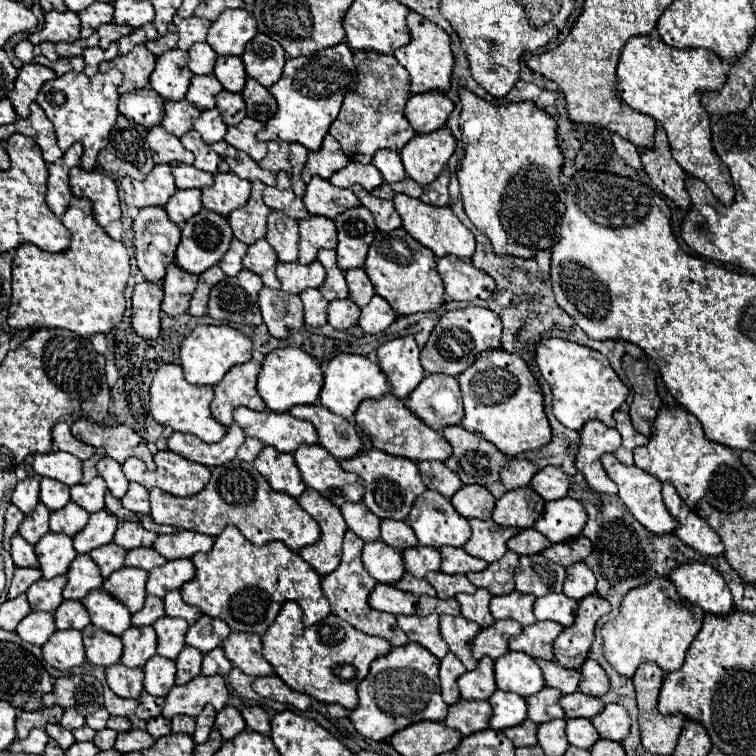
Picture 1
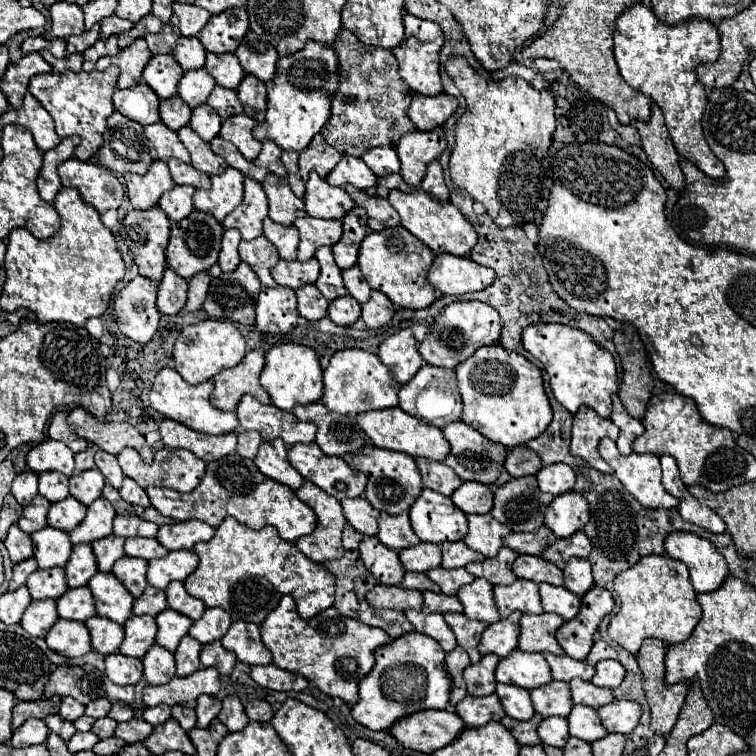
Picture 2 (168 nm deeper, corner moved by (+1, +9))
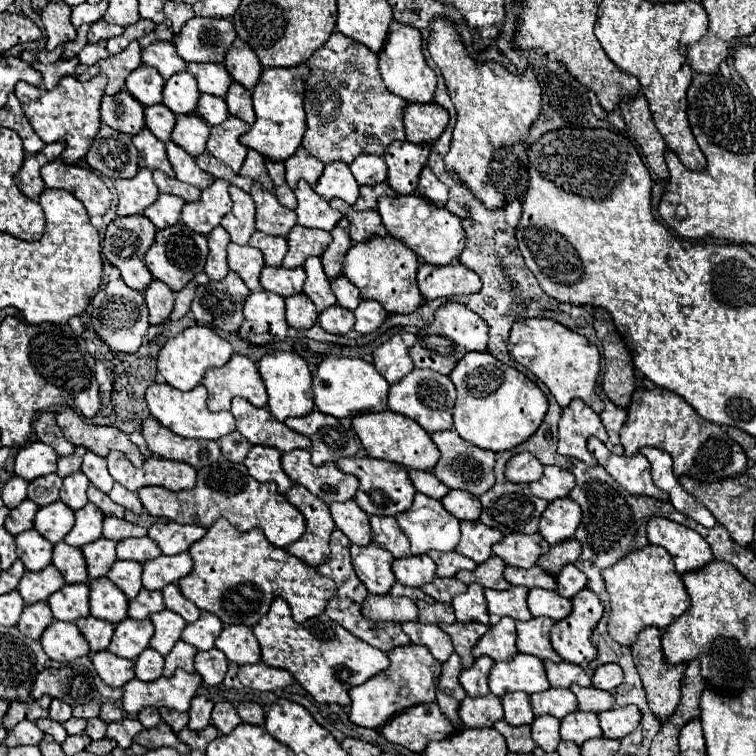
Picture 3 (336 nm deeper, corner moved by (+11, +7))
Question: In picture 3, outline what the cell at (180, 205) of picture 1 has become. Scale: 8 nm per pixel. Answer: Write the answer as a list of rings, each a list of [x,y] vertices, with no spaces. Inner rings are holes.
[[[159,195],[159,199],[147,207],[143,211],[143,215],[157,227],[157,229],[165,229],[171,227],[175,223],[179,223],[181,217],[181,207],[185,205],[185,201],[181,201],[179,197],[173,195]]]

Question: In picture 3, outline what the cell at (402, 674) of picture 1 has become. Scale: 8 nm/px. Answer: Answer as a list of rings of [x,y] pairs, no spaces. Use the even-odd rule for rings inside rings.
[[[403,645],[397,649],[391,649],[389,653],[389,669],[377,673],[375,677],[367,679],[363,685],[357,685],[351,689],[351,711],[349,719],[355,725],[381,729],[393,715],[401,713],[407,707],[419,705],[419,703],[431,703],[435,701],[435,673],[431,669],[431,663],[435,663],[429,649],[423,649],[419,645]]]

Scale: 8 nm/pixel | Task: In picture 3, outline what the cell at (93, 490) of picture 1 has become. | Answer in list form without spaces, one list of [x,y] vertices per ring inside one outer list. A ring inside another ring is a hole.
[[[75,471],[63,479],[61,487],[61,501],[69,505],[73,511],[79,511],[83,505],[87,505],[87,487],[89,479],[83,471]]]

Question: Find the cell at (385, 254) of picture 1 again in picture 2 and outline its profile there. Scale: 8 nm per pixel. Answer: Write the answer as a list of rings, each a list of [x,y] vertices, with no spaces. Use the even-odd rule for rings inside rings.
[[[387,227],[383,231],[371,231],[365,235],[361,249],[359,249],[359,261],[361,273],[371,289],[377,289],[385,293],[397,307],[403,309],[425,309],[437,299],[435,287],[431,287],[427,273],[433,263],[435,253],[425,247],[415,235],[411,235],[405,227]]]

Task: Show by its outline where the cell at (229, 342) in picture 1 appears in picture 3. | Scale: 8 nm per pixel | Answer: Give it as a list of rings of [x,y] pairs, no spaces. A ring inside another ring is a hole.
[[[195,325],[195,327],[181,331],[177,337],[171,337],[163,345],[163,349],[159,351],[159,357],[157,357],[157,369],[163,375],[165,383],[169,383],[171,387],[175,387],[179,391],[191,391],[193,387],[197,387],[201,383],[203,373],[209,367],[225,365],[231,359],[231,355],[233,355],[231,345],[225,339],[221,339],[213,329]]]

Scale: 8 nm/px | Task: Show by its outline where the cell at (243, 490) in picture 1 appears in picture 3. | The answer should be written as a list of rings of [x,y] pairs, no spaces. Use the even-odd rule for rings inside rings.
[[[219,457],[217,463],[197,471],[197,485],[191,491],[171,491],[165,487],[141,487],[137,491],[143,507],[149,515],[167,517],[175,523],[199,525],[209,529],[219,517],[225,517],[235,529],[251,531],[253,527],[263,529],[265,537],[275,547],[287,547],[305,533],[305,519],[299,509],[289,505],[283,495],[277,493],[277,485],[255,481],[243,463],[231,463]]]

